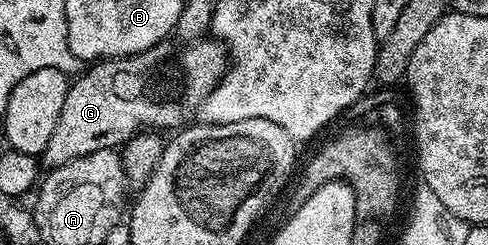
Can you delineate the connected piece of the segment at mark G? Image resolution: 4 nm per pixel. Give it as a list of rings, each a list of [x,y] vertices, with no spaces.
[[[215,38],[155,44],[142,54],[102,60],[85,67],[88,69],[84,73],[81,71],[75,77],[77,80],[69,83],[66,102],[62,102],[62,114],[58,114],[58,126],[54,126],[54,135],[50,142],[46,142],[46,150],[42,154],[43,167],[54,169],[74,158],[94,154],[94,150],[119,149],[141,130],[183,129],[191,121],[188,119],[199,113],[204,100],[220,84],[229,67],[229,49]]]

